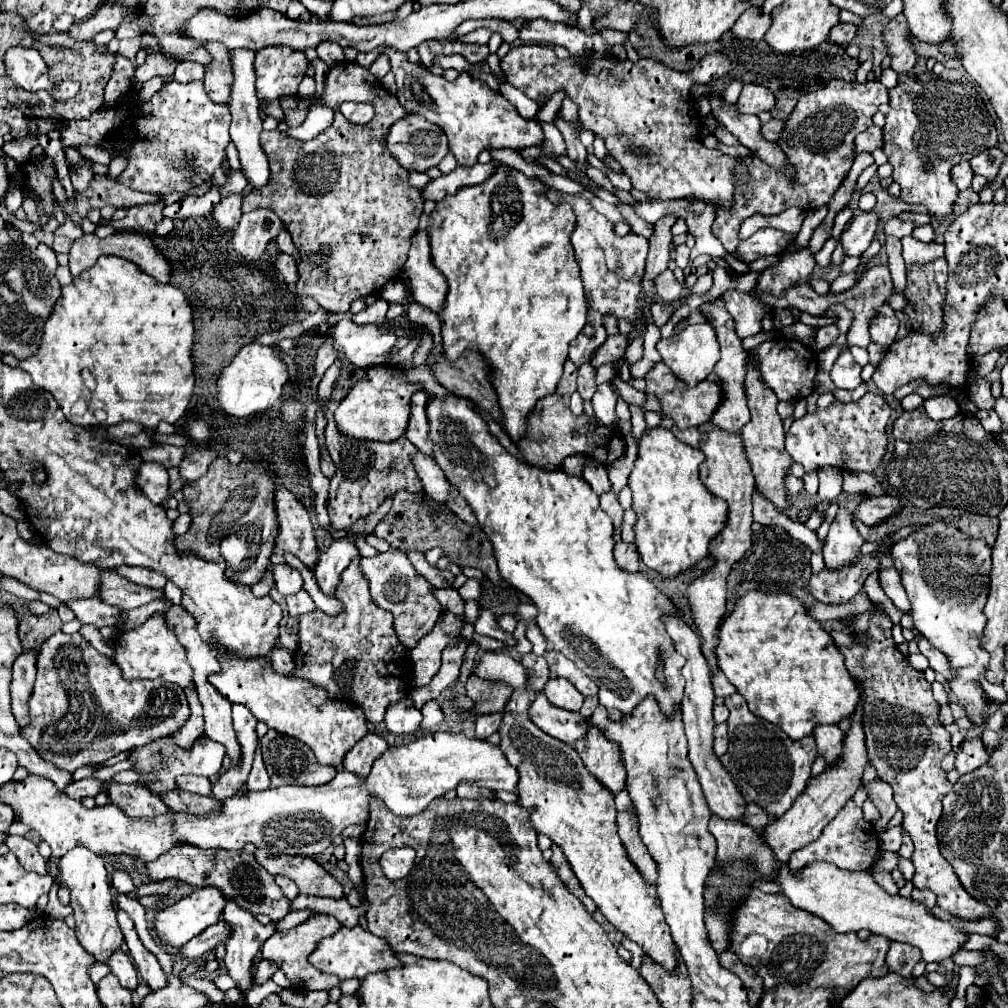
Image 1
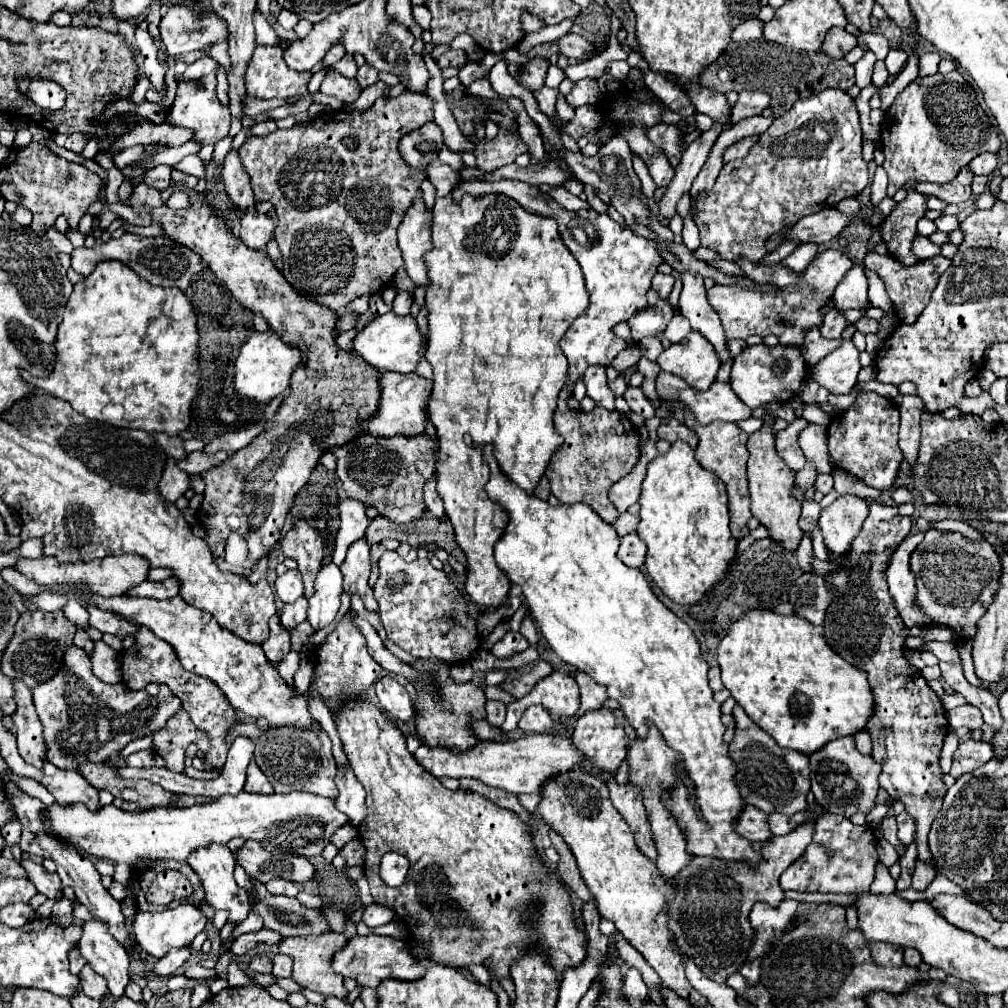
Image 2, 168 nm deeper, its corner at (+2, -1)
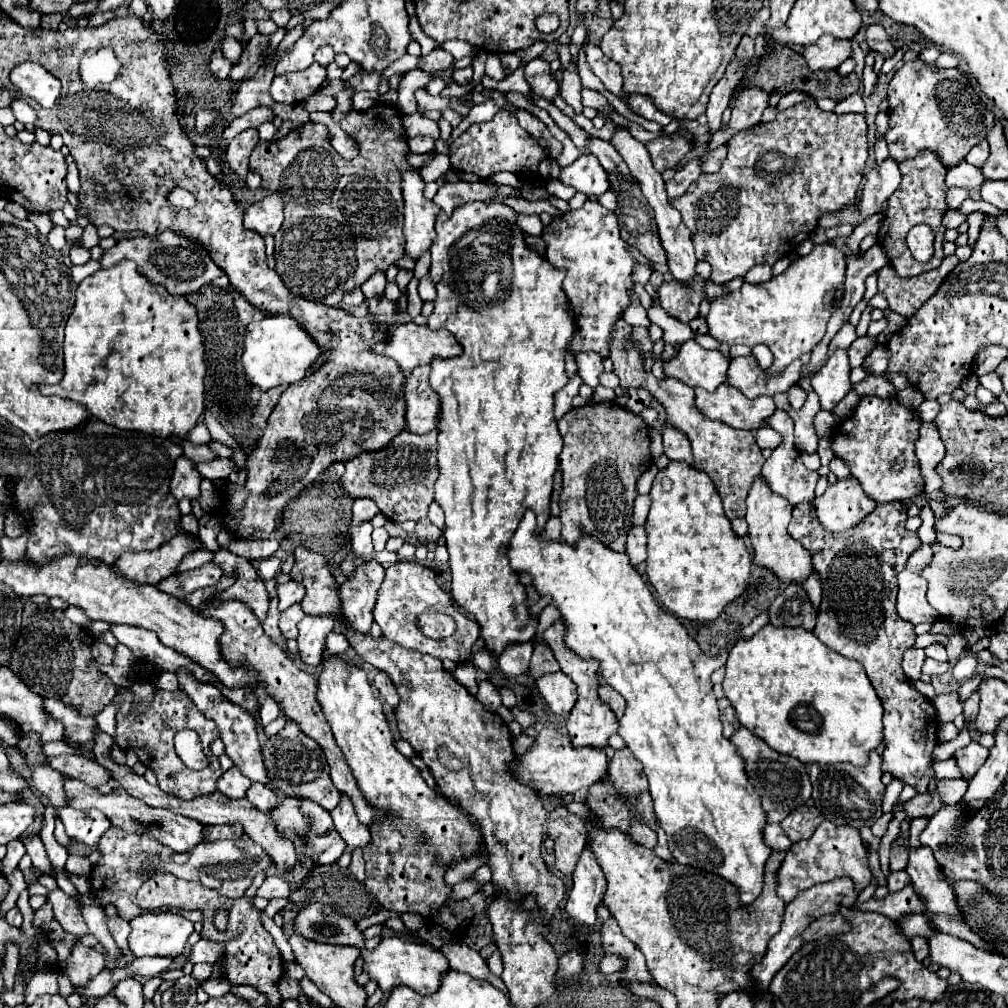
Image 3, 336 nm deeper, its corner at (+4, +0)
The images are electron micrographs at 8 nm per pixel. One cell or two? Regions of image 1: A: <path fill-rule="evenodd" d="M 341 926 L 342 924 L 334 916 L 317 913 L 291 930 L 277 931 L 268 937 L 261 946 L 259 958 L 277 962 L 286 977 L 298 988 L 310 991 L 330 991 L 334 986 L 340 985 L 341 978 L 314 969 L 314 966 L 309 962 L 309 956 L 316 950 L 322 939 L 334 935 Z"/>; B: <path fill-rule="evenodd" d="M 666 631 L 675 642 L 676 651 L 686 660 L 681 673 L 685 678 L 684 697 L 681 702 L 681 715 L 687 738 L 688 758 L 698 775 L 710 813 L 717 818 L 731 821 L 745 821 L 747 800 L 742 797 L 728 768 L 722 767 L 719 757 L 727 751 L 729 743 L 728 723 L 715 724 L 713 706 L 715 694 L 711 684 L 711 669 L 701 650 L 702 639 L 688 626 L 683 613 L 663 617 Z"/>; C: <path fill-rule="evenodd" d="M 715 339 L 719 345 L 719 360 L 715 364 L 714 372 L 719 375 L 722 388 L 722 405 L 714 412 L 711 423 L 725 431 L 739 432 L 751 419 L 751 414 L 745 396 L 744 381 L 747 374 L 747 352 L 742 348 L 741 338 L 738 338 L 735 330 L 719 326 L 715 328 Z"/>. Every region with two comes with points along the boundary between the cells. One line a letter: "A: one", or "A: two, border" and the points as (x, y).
A: one
B: two, border (716, 724), (712, 730), (712, 748), (718, 757)
C: one

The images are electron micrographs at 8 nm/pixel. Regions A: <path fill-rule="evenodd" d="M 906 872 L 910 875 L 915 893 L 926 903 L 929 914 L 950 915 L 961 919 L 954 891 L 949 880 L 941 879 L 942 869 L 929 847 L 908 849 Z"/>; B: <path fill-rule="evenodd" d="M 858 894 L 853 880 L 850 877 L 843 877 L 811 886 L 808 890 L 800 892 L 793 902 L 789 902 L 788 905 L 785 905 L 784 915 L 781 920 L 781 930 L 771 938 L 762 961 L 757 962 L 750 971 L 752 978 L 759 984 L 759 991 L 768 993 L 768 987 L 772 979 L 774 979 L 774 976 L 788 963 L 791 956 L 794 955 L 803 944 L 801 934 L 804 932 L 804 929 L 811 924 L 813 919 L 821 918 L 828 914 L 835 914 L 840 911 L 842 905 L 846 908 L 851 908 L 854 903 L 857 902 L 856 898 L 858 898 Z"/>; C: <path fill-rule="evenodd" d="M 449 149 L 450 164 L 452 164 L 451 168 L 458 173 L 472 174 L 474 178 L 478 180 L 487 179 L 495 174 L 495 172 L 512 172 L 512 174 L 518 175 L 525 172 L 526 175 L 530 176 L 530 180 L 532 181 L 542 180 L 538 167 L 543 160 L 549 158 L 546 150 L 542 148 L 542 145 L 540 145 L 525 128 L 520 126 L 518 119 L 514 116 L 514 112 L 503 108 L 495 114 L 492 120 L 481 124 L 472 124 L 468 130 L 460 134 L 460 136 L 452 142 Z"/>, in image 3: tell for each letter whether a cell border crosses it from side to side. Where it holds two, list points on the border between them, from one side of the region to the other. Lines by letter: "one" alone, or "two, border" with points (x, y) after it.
A: one
B: one
C: one

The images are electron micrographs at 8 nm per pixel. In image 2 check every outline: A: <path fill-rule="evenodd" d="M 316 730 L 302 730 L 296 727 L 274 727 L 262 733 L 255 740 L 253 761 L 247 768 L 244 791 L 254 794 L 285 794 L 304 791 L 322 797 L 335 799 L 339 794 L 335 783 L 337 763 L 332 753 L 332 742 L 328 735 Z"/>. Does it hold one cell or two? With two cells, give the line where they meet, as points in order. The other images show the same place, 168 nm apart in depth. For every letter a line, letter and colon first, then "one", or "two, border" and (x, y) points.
A: two, border (253, 761), (268, 779), (274, 792)

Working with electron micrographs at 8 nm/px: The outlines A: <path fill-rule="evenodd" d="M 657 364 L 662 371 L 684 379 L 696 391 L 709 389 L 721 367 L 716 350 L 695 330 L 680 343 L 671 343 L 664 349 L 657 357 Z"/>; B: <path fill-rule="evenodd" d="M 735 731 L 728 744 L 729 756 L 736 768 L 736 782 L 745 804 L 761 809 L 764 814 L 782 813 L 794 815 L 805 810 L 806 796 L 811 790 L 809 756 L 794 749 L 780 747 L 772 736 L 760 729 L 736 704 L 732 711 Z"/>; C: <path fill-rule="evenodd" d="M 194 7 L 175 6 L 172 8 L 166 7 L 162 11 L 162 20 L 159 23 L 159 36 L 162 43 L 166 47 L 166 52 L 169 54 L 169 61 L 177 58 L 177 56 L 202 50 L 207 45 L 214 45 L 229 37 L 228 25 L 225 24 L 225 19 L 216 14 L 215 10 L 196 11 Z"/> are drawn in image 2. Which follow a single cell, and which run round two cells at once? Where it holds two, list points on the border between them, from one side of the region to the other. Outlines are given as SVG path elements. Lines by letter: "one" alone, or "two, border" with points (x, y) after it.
A: one
B: one
C: one

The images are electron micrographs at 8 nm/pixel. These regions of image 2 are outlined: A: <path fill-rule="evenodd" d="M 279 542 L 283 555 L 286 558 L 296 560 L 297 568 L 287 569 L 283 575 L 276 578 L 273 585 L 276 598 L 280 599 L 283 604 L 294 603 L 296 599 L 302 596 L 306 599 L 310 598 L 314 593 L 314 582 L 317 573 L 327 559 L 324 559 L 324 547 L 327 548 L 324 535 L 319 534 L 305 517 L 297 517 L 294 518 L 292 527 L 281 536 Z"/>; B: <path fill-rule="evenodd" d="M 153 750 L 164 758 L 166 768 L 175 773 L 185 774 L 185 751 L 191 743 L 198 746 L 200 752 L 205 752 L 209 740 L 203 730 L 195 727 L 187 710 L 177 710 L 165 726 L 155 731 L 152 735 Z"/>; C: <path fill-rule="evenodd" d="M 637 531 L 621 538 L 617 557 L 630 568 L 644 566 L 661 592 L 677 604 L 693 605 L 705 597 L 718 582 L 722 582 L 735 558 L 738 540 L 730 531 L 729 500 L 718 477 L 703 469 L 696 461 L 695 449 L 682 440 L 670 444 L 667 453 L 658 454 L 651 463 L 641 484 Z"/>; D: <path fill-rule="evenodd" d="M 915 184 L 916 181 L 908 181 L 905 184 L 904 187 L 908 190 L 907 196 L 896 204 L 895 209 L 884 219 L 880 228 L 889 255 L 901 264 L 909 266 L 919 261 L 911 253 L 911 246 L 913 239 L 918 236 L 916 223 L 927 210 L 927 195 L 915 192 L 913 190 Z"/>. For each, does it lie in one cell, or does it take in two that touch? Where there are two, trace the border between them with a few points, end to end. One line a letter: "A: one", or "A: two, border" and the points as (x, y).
A: two, border (296, 568), (299, 570), (302, 579), (303, 595)
B: one
C: two, border (635, 532), (646, 547), (643, 565)
D: one

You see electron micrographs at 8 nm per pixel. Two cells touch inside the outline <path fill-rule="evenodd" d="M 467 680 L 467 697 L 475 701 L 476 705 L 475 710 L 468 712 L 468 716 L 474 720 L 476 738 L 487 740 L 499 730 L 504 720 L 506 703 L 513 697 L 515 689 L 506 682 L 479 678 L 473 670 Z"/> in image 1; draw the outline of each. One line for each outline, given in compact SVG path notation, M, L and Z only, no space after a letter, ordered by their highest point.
M473 670L465 682L467 697L475 701L476 708L468 712L475 720L482 714L505 711L506 703L513 697L515 689L510 684L501 681L491 681L479 678Z
M492 712L482 714L474 720L476 727L476 738L487 740L494 732L499 730L501 722L504 720L503 712Z

